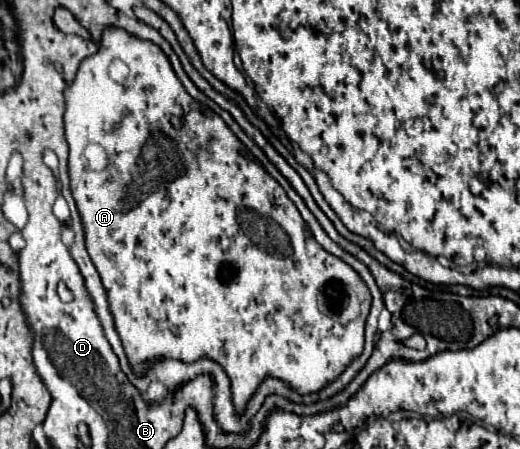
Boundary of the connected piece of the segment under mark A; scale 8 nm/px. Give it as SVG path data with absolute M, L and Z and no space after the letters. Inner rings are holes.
M107 28L103 32L99 54L85 58L79 66L79 74L75 76L75 82L67 86L65 102L67 102L65 138L69 144L69 176L71 176L73 198L77 202L77 208L81 208L79 212L85 228L87 252L93 264L97 266L97 271L103 276L101 280L109 294L111 312L115 314L115 326L119 330L119 338L123 342L125 354L131 358L131 362L135 360L137 366L143 366L147 358L159 358L159 354L167 354L167 358L183 358L183 362L195 362L195 358L203 358L203 354L207 354L227 370L227 376L231 378L235 410L237 414L243 414L247 398L251 398L251 394L257 390L259 382L267 378L267 374L275 374L275 378L283 378L293 390L299 390L299 394L309 394L321 390L327 382L331 382L331 378L335 378L335 374L339 374L339 370L343 370L343 366L347 366L347 362L351 362L351 358L355 358L355 354L363 350L363 326L371 308L371 294L367 286L363 286L359 274L355 274L351 266L339 262L339 258L327 254L327 250L323 250L317 244L311 230L303 222L297 206L287 198L279 182L275 182L275 178L267 174L267 170L261 164L255 162L253 154L231 132L231 128L223 122L219 114L211 112L209 118L201 108L201 104L187 94L177 74L173 72L171 62L167 60L163 50L159 50L159 46L141 40L137 36L131 36L121 28ZM115 58L123 60L129 66L129 76L123 82L113 82L107 74L107 66ZM91 142L103 146L105 152L111 154L109 166L101 172L91 170L83 156L85 146ZM115 154L121 154L121 162L113 160ZM171 182L175 184L177 190L167 190Z

